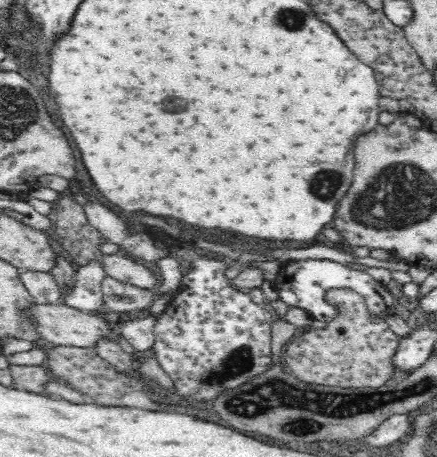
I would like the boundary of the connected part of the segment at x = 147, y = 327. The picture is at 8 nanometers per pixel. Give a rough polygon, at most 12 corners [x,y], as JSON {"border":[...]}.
{"border":[[147,313],[121,327],[135,351],[155,347],[159,315]]}

